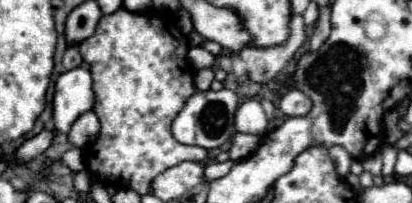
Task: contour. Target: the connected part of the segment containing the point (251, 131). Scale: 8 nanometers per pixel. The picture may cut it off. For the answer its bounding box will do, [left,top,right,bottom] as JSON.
[236,101,268,135]

